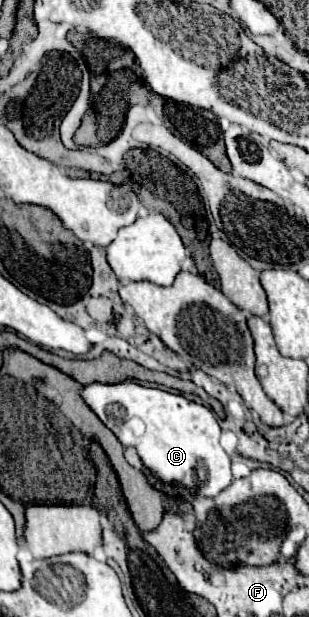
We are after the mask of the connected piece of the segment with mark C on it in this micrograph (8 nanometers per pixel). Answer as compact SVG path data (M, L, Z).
M122 382L122 384L90 384L82 390L84 402L90 410L116 434L116 438L124 446L134 446L142 464L162 482L162 484L178 484L190 490L192 494L210 498L222 492L232 484L230 458L220 446L220 426L210 408L204 404L186 400L182 394L170 394L158 388L144 388L138 382Z

